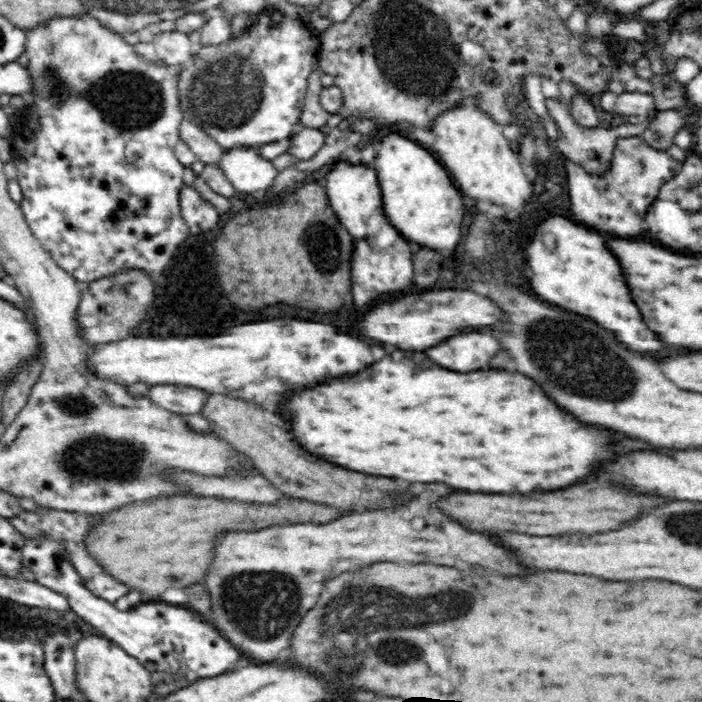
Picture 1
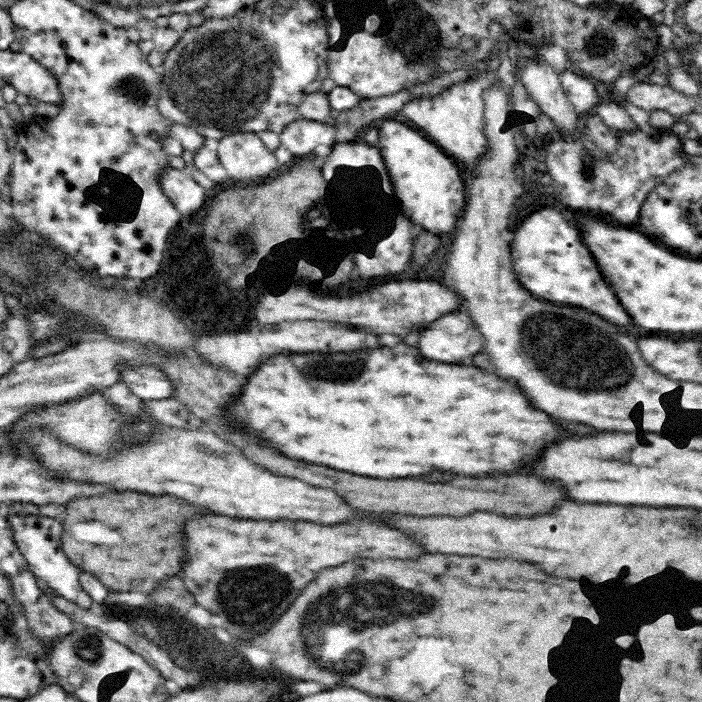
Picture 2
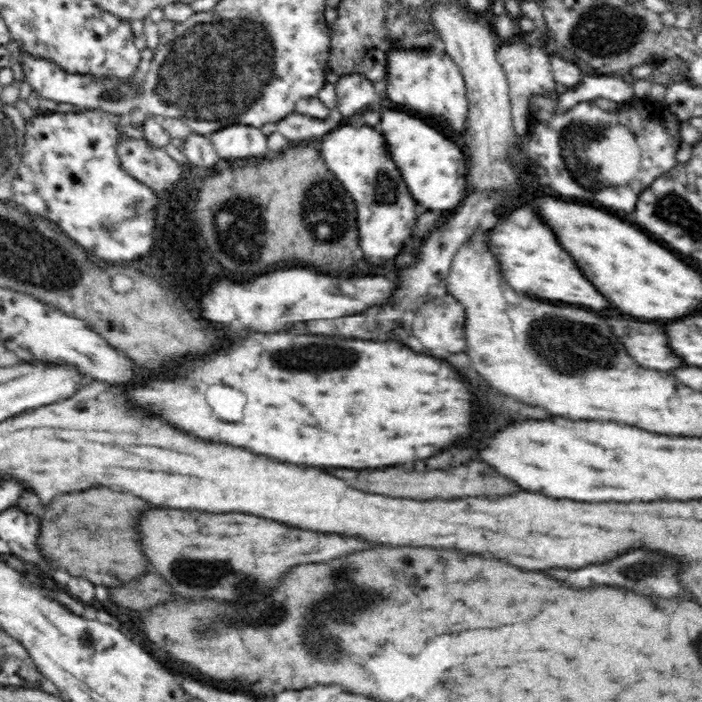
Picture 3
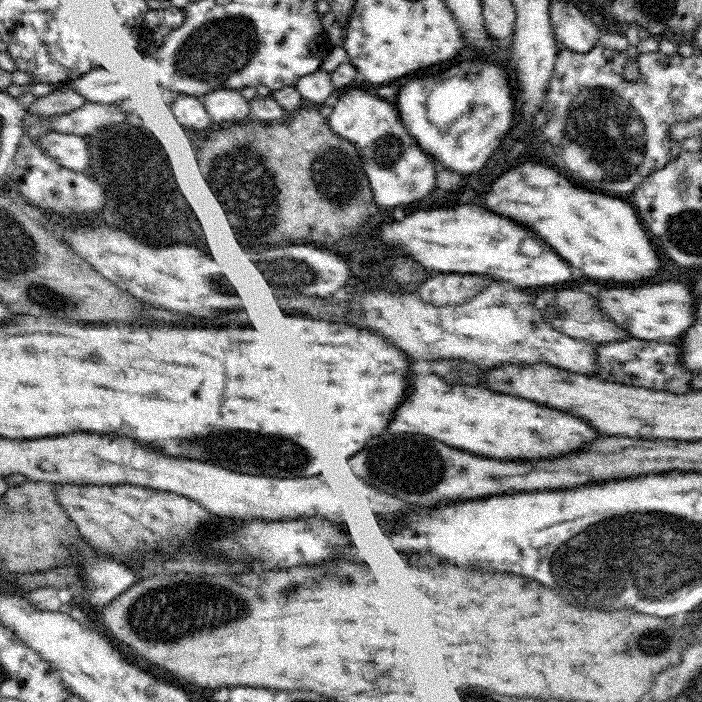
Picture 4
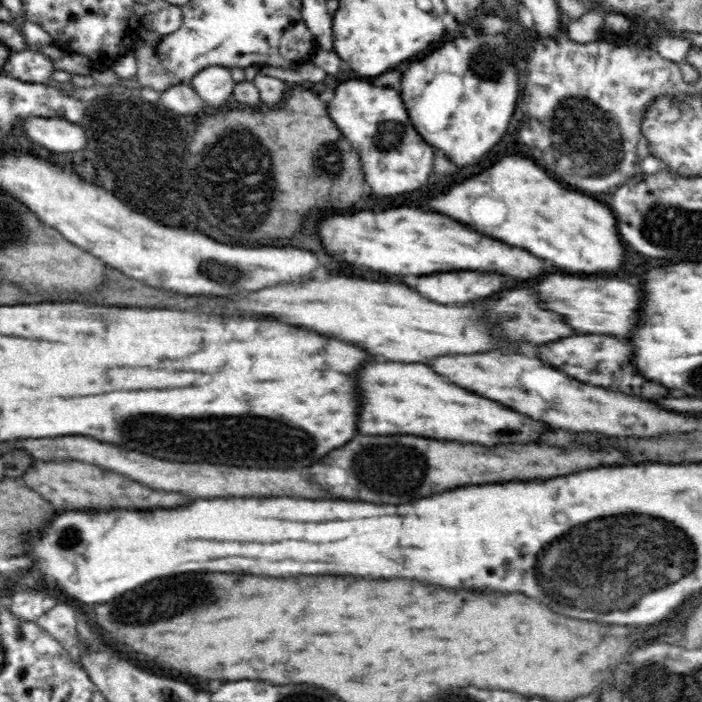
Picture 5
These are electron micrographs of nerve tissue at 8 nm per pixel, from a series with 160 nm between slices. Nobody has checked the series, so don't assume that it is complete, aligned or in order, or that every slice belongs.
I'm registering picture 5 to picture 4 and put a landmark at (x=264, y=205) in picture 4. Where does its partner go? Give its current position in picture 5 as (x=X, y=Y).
(x=257, y=208)

